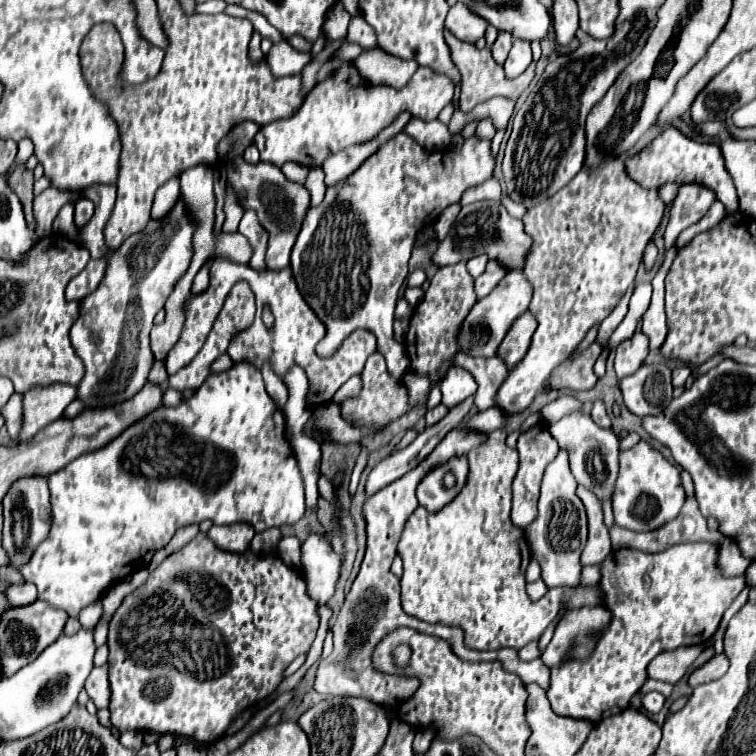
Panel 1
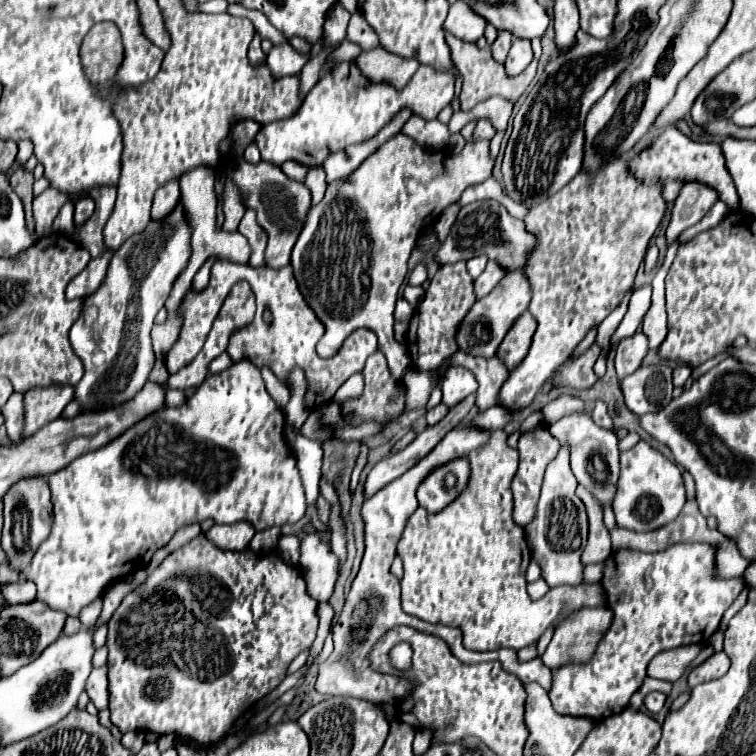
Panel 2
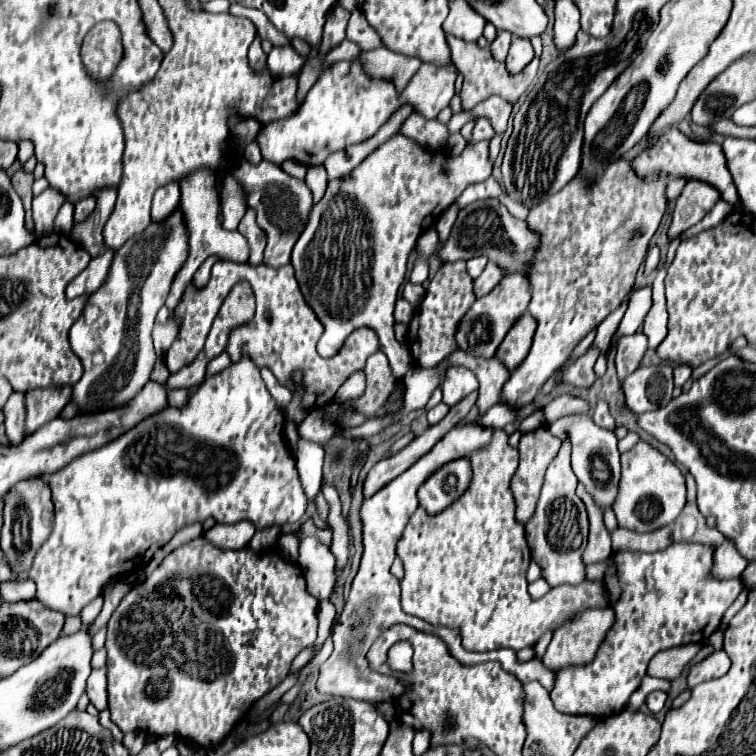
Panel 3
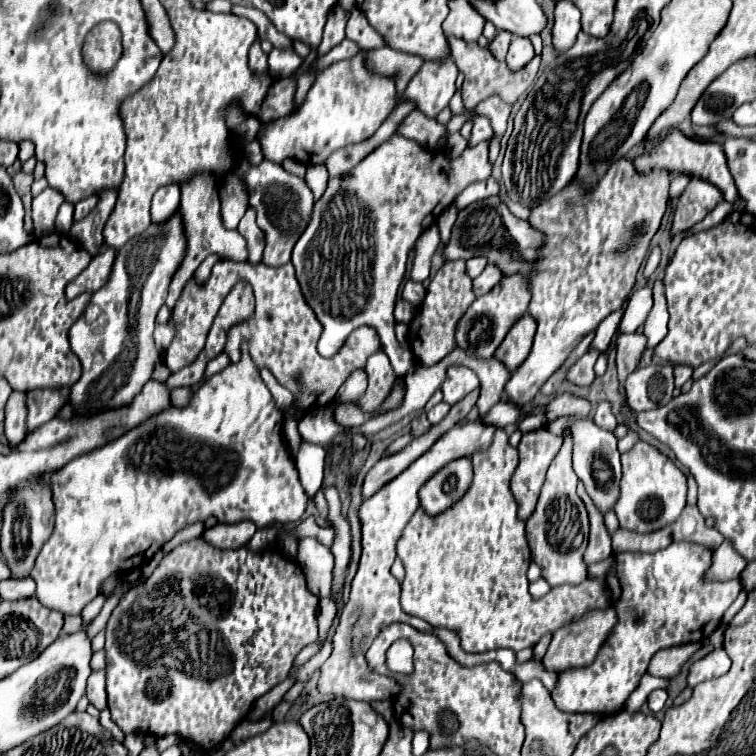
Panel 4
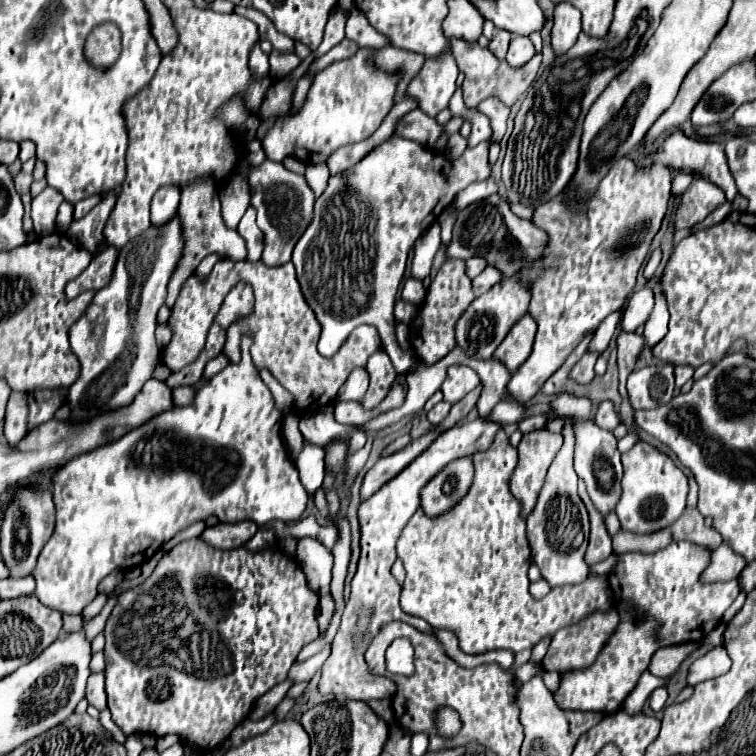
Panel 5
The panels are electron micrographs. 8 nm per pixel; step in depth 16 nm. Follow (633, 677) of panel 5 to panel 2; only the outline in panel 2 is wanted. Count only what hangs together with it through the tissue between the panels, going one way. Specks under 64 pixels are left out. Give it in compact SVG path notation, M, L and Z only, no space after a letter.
M692 542L692 544L674 544L656 554L644 554L638 550L612 552L604 560L600 586L604 590L606 606L612 608L614 612L614 620L610 628L604 632L594 656L588 662L572 662L552 670L552 688L548 690L552 708L558 714L576 716L576 718L582 716L594 722L608 718L612 714L620 714L628 706L630 696L642 686L646 678L648 662L658 652L706 642L718 630L722 614L734 602L734 598L744 590L746 582L742 576L720 578L716 574L716 546L704 542Z

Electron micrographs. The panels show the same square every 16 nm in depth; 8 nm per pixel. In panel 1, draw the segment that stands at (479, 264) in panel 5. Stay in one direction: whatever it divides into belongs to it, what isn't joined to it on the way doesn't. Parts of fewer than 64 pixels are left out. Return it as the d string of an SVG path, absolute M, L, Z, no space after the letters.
M476 256L476 258L468 260L468 272L470 272L470 276L478 278L484 272L486 262L488 262L488 256Z

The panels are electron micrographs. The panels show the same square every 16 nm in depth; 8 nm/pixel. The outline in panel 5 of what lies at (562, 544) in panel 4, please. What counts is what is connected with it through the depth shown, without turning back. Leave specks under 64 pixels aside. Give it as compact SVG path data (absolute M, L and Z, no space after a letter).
M566 426L564 444L556 454L556 458L552 460L546 474L546 482L540 490L536 508L526 520L532 560L538 564L542 578L550 586L580 584L588 578L588 564L584 562L584 552L588 546L590 524L588 524L588 512L584 508L584 502L576 492L578 476L572 466L572 454L574 454L574 434L572 434L572 428Z

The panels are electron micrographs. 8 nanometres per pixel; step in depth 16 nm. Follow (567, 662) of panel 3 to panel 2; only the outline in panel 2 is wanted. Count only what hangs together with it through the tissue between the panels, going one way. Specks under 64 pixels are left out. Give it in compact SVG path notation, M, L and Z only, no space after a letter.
M584 608L573 612L554 630L542 660L548 668L558 668L568 662L584 662L592 658L600 636L612 624L608 608Z

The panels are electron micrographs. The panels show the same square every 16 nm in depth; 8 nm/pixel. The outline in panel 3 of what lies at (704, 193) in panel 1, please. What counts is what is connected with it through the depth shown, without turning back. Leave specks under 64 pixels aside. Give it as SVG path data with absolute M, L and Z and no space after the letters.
M698 180L688 182L672 210L668 240L674 240L680 232L684 232L686 228L700 222L706 216L708 208L712 208L718 200L720 200L720 194L716 192L716 188L712 188L704 182L698 182Z

